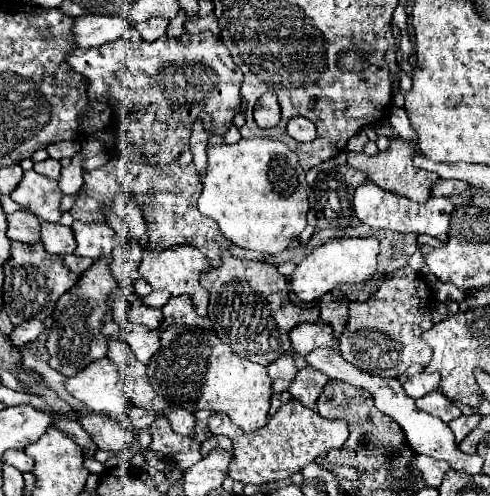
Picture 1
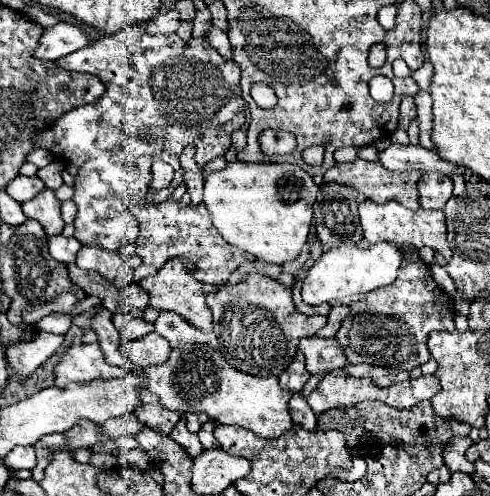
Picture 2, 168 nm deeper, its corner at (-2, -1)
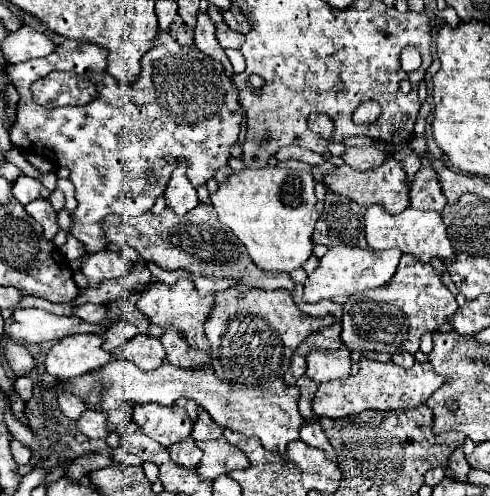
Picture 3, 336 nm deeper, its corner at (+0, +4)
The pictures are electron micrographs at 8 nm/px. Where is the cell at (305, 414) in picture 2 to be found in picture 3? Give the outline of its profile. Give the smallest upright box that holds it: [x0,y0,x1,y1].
[300,422,334,460]

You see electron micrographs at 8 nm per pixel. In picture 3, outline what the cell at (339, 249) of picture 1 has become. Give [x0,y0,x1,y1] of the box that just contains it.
[302,244,402,304]

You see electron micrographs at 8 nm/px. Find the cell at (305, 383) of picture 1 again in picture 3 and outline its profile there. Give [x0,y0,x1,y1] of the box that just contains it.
[312,358,444,418]

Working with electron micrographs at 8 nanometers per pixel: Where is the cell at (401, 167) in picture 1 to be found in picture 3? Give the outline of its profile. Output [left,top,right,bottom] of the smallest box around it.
[324,158,410,214]

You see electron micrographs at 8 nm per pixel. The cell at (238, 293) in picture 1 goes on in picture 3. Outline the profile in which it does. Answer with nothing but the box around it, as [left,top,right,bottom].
[206,286,334,386]

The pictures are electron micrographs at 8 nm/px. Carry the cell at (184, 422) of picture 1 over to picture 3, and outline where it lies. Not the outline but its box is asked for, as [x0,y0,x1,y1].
[168,438,202,470]

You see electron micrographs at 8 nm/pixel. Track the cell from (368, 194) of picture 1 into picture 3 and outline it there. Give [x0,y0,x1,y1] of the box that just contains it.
[366,206,454,264]

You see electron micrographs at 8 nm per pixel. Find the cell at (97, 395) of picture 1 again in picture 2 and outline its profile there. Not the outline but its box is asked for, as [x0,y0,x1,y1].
[56,343,128,387]

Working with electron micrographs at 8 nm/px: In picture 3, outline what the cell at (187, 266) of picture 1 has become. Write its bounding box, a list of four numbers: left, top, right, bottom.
[136,278,214,352]

